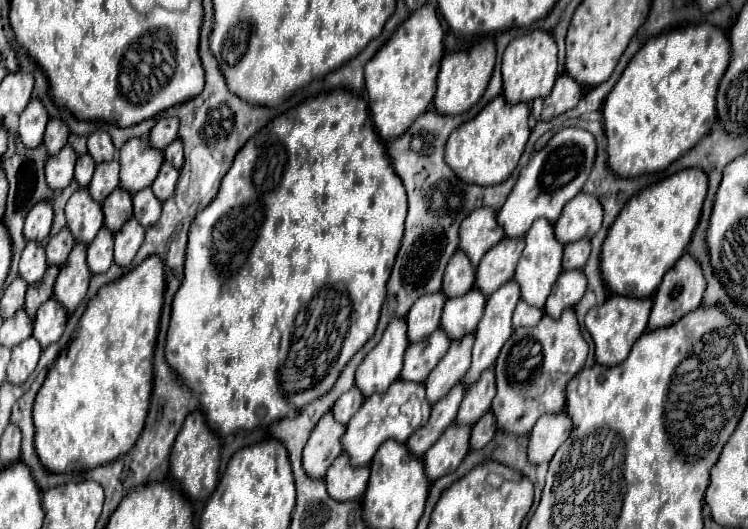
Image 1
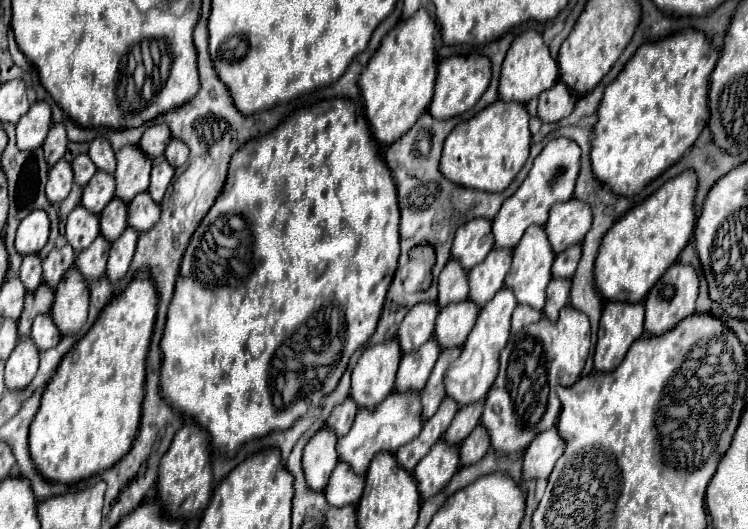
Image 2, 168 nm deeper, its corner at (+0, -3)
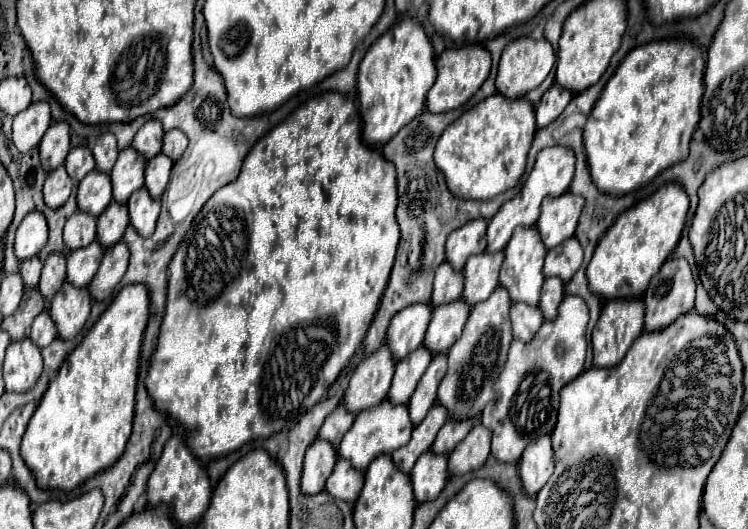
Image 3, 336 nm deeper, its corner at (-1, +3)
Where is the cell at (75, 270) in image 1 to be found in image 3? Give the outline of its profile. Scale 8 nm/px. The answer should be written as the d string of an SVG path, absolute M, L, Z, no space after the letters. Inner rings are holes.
M65 282L49 304L49 314L57 326L61 340L73 340L85 326L91 310L91 296L87 288L75 288Z

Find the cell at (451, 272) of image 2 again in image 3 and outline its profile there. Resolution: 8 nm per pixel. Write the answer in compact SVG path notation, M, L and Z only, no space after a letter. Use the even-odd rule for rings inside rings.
M443 262L435 272L431 304L441 306L461 298L461 272L455 272L447 262Z

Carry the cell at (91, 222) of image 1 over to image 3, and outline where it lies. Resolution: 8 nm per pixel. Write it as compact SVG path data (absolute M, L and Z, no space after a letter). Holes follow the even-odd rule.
M75 212L65 224L65 244L69 250L79 250L95 240L95 218L85 212Z

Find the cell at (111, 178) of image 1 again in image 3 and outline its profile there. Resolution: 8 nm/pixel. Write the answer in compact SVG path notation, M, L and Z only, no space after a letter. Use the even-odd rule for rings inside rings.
M99 170L89 172L77 188L77 208L91 216L99 216L111 202L111 180Z

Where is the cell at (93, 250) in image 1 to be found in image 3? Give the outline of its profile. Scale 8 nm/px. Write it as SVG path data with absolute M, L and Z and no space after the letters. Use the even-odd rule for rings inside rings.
M95 240L87 248L79 248L67 256L67 280L73 286L87 286L97 272L103 248Z

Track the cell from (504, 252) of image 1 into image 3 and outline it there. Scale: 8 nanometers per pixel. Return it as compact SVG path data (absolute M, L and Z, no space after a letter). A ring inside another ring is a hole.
M483 252L469 258L469 262L463 268L465 290L461 296L469 306L475 306L477 302L483 302L491 296L491 292L497 288L499 282L501 264L503 264L503 252L497 254Z

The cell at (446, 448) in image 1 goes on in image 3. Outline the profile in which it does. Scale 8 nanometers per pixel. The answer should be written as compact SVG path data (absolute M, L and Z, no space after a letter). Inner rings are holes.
M429 450L429 454L423 454L417 460L417 466L413 466L413 470L411 470L415 502L421 504L421 502L437 498L437 494L441 494L447 478L449 478L447 456L433 454L431 450Z

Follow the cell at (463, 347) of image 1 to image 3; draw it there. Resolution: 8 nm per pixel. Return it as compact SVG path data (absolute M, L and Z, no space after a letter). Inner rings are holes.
M437 354L437 356L433 356L429 368L425 370L423 378L419 380L419 386L415 388L415 392L407 404L415 426L425 418L429 408L437 402L437 386L443 376L445 376L445 354Z

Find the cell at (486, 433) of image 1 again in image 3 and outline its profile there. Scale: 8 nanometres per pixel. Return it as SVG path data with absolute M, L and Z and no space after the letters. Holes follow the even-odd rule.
M475 422L467 438L449 454L449 474L463 476L485 466L491 452L491 430Z

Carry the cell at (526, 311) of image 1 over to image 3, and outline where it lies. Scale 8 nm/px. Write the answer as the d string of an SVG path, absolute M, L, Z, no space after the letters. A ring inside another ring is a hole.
M513 304L511 306L511 328L513 328L513 338L519 338L523 342L529 342L537 330L541 328L543 318L541 310L529 304Z

